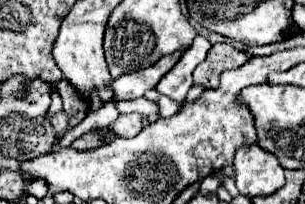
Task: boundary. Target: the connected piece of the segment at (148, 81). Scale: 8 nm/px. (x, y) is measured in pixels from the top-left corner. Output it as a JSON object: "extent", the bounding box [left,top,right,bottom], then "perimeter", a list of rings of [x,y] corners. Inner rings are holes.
{"extent":[108,51,182,101],"perimeter":[[[176,51],[172,55],[164,55],[158,59],[158,63],[140,69],[140,71],[132,71],[126,73],[118,79],[112,79],[108,83],[108,89],[112,89],[114,99],[118,101],[134,101],[138,97],[144,97],[144,93],[148,89],[154,89],[158,85],[158,81],[178,63],[182,51]]]}

